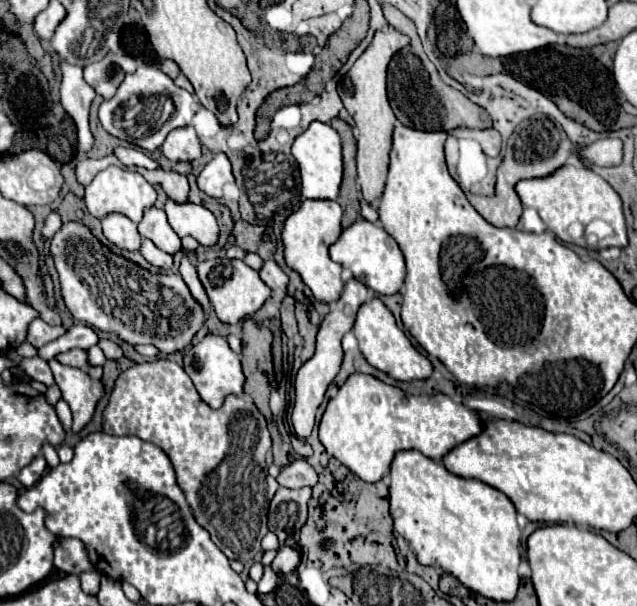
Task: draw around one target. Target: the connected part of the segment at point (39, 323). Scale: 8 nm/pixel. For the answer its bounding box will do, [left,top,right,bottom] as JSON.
[26,319,66,348]

